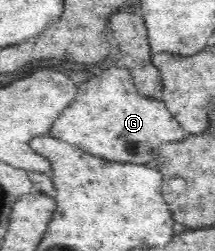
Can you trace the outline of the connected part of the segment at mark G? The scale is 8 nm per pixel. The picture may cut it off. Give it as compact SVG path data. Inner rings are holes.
M109 64L103 77L95 77L79 89L75 101L57 117L48 134L93 156L139 165L147 163L143 153L157 155L161 145L185 139L185 131L166 108L166 103L160 97L147 99L139 95L133 87L133 79L127 68Z

